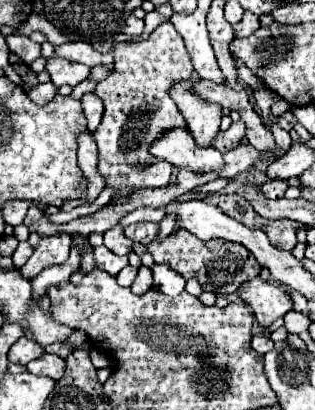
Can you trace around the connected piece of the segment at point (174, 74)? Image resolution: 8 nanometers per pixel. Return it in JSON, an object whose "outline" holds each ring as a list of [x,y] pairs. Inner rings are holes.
{"outline":[[[170,22],[160,24],[142,42],[134,42],[134,44],[118,42],[114,46],[114,70],[106,80],[98,82],[98,86],[94,90],[94,94],[100,96],[104,102],[104,118],[102,118],[100,128],[94,132],[94,140],[98,144],[98,172],[106,178],[106,186],[112,186],[116,190],[116,194],[128,194],[128,192],[134,192],[140,188],[168,186],[170,174],[172,174],[172,164],[154,158],[148,152],[148,148],[152,146],[152,140],[156,140],[156,136],[160,136],[160,132],[166,132],[168,128],[176,128],[176,126],[186,126],[184,118],[180,118],[176,104],[172,104],[172,98],[168,96],[168,88],[172,82],[190,80],[190,74],[192,74],[192,62],[188,60],[188,52],[184,48],[180,34],[176,32],[176,28]],[[146,160],[152,160],[152,166],[134,170],[130,164],[130,162],[146,162]]]}

